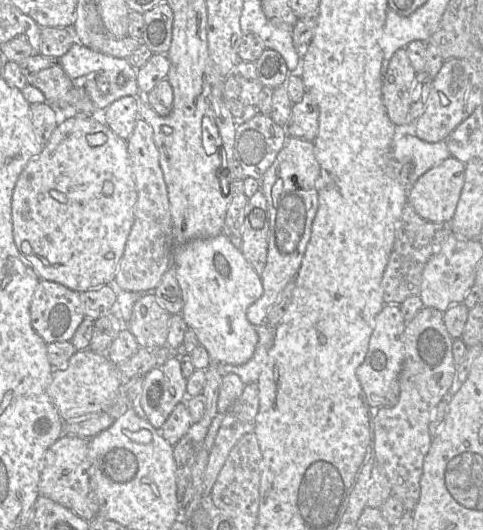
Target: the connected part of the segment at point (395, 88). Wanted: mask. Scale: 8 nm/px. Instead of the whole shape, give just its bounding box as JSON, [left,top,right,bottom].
[382,48,416,126]

